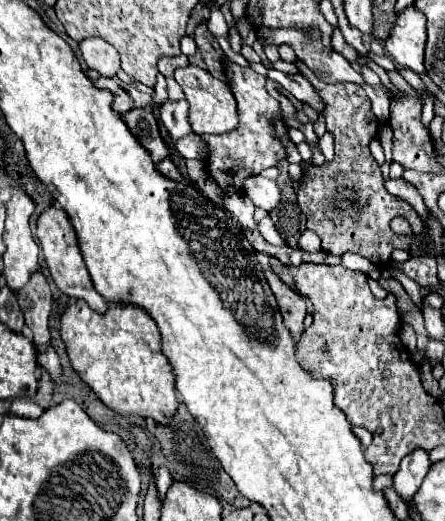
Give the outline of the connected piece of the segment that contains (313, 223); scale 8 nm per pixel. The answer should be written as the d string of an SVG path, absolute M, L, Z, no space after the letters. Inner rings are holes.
M297 60L299 72L319 90L325 102L325 120L327 130L335 138L335 158L325 162L323 166L307 164L303 166L303 182L293 182L297 202L307 216L307 230L313 230L321 238L321 248L329 254L343 256L345 252L357 252L367 260L375 262L375 266L385 268L391 264L391 250L409 250L409 242L403 236L391 232L389 222L395 216L403 216L409 220L413 234L417 236L423 230L423 222L417 212L403 200L391 196L385 190L385 180L381 176L379 164L373 160L369 152L369 142L379 132L379 120L371 112L371 102L361 86L355 84L325 84L307 66Z

